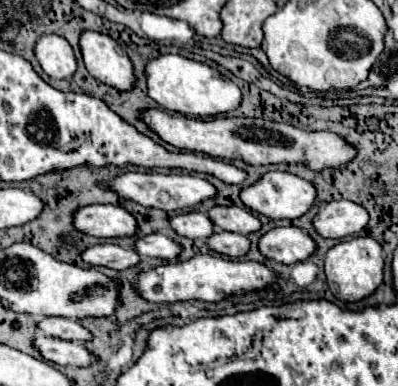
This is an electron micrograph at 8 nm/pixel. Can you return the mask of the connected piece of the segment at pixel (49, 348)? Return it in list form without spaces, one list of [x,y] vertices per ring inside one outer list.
[[[38,336],[36,346],[46,360],[50,360],[54,364],[62,364],[62,366],[82,366],[82,368],[86,368],[86,366],[92,366],[100,360],[82,342],[68,342],[68,340]]]

